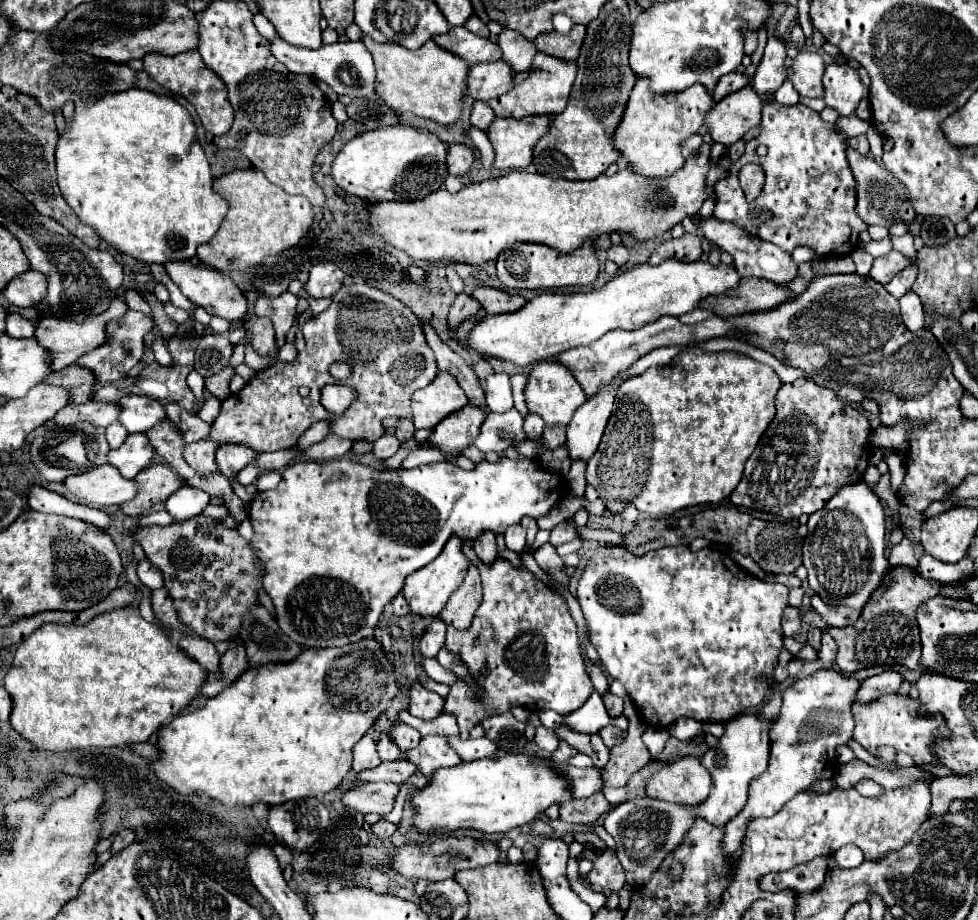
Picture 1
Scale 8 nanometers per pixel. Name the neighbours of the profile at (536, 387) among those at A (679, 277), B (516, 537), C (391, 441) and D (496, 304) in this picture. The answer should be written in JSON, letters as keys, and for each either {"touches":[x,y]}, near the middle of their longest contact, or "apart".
{"A":{"touches":[543,360]},"B":"apart","C":"apart","D":"apart"}

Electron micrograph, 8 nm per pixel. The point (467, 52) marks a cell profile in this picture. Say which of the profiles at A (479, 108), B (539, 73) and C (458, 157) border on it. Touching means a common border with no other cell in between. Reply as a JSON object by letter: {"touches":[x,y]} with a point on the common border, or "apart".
{"A":"apart","B":"apart","C":"apart"}

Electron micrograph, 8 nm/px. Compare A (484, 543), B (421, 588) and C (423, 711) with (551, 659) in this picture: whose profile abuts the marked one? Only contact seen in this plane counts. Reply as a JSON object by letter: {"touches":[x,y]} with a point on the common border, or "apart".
{"A":{"touches":[478,556]},"B":{"touches":[464,553]},"C":{"touches":[444,705]}}

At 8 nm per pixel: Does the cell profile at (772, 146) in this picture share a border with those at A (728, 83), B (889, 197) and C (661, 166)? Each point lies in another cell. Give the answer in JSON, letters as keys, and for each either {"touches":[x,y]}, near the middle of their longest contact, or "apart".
{"A":"apart","B":{"touches":[855,188]},"C":"apart"}

